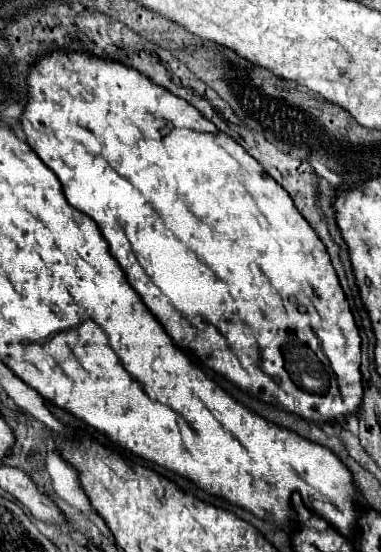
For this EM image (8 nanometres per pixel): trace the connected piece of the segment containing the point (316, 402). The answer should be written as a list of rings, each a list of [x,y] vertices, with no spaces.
[[[52,52],[36,62],[30,72],[28,84],[30,100],[20,118],[24,134],[28,136],[28,144],[40,156],[40,160],[58,176],[70,206],[88,214],[98,224],[102,236],[110,244],[110,252],[122,266],[130,286],[140,294],[148,310],[158,318],[158,322],[172,336],[172,340],[180,348],[194,354],[204,368],[224,376],[242,392],[256,396],[260,402],[274,404],[284,412],[300,416],[302,420],[316,424],[344,424],[348,416],[356,416],[364,398],[360,374],[362,340],[358,334],[358,326],[350,312],[340,280],[332,268],[326,246],[320,242],[312,226],[308,226],[304,216],[296,210],[290,194],[286,194],[286,190],[280,188],[274,178],[268,178],[268,174],[260,170],[260,164],[252,156],[248,156],[238,142],[234,142],[230,136],[210,124],[194,106],[156,86],[152,80],[144,78],[144,74],[128,66],[120,66],[120,62],[88,58],[88,54]]]

